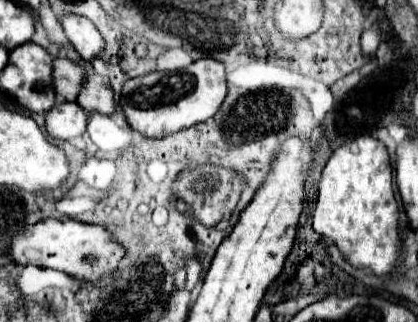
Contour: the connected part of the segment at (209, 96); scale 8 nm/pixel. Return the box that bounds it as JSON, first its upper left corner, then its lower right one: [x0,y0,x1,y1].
[119,57,227,139]

